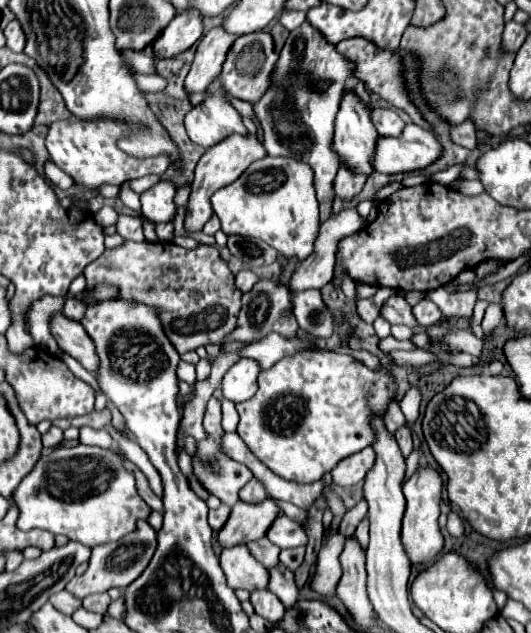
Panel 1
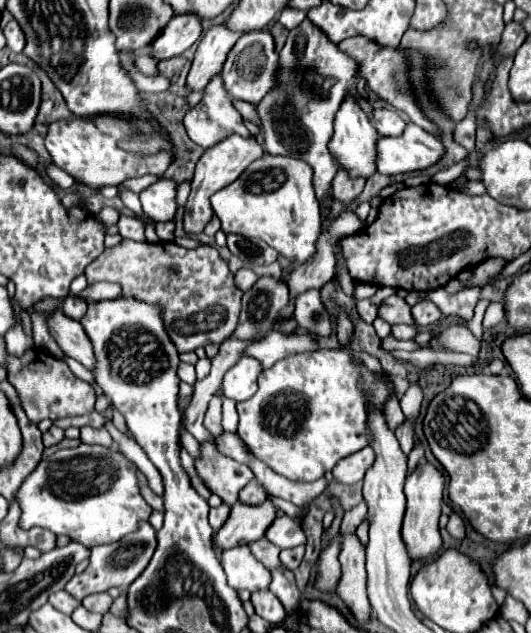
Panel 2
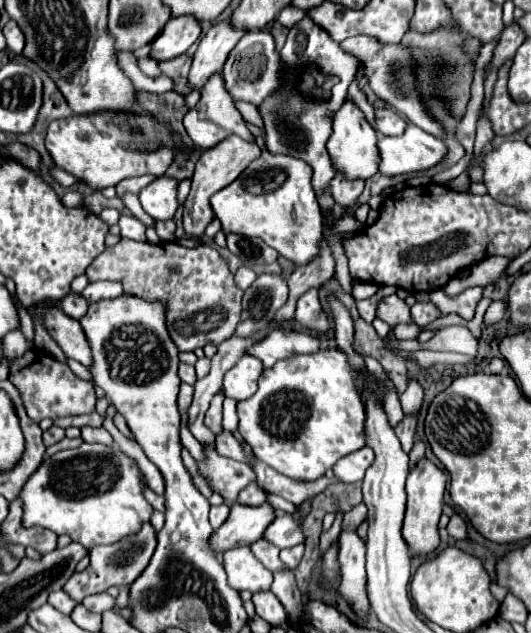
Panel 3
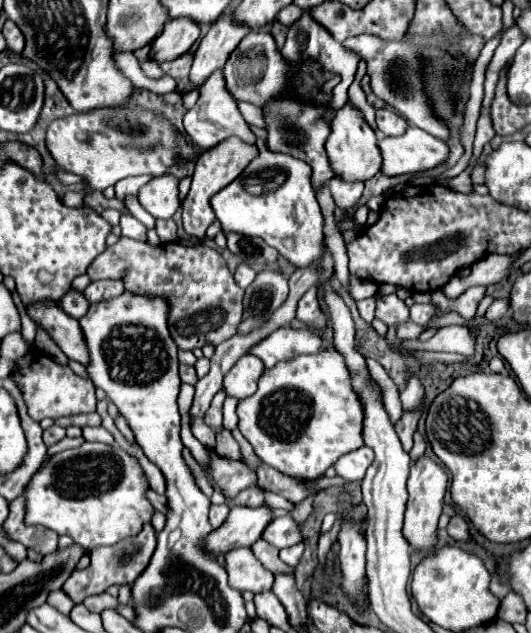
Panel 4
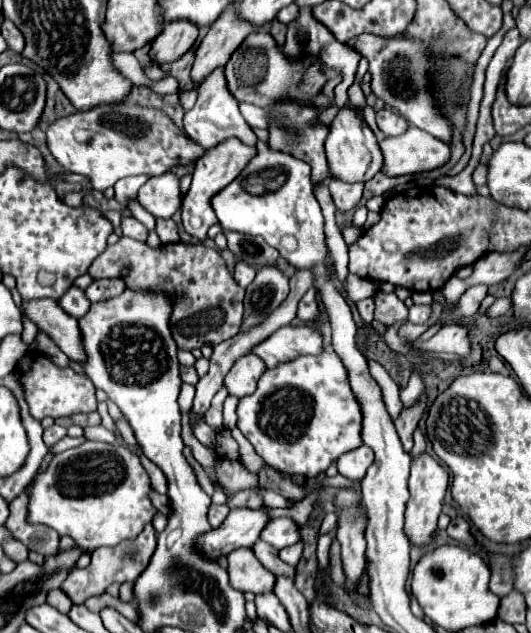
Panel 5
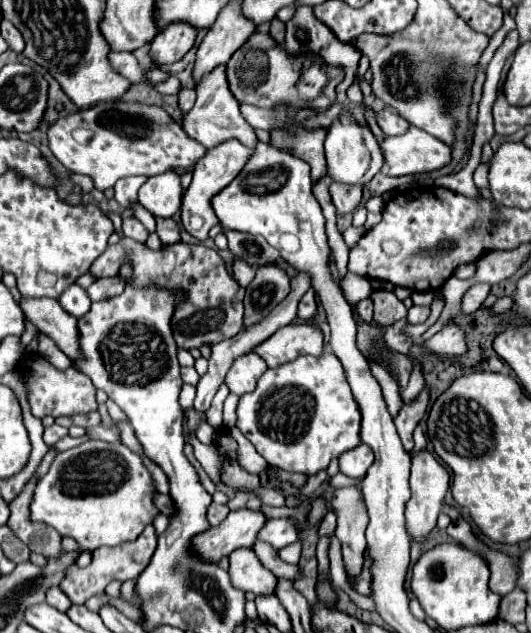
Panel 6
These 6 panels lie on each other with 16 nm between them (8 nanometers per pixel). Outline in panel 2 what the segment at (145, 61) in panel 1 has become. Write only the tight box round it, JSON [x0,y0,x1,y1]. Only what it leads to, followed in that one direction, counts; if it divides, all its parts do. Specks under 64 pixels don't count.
[131,52,160,76]

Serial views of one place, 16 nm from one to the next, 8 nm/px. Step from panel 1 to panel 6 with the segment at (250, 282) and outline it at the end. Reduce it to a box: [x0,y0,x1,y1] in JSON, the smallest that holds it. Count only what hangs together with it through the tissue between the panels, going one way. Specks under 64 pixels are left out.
[234,260,256,286]

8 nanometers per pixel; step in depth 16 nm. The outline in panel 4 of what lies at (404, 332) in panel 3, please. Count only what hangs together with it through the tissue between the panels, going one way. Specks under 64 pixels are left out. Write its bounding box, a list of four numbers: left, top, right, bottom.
[396,324,424,340]

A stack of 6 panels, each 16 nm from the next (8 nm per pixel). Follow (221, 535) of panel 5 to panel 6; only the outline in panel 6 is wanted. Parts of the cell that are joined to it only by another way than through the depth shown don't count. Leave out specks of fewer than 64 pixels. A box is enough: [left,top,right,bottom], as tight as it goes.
[192,510,268,562]

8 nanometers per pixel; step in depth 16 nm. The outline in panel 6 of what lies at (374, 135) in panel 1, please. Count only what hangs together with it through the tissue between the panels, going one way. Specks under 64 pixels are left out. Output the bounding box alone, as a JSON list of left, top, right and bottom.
[324,112,384,184]

